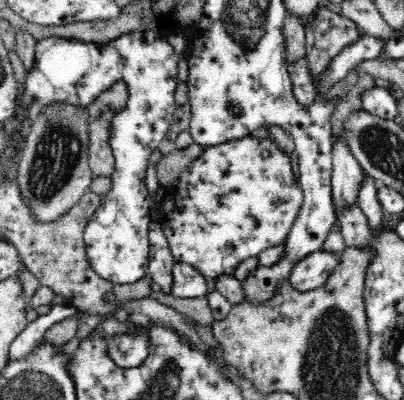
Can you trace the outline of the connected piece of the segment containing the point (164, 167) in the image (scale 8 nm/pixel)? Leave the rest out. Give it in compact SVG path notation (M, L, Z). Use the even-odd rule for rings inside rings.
M192 142L192 145L182 149L176 149L168 155L161 156L156 163L157 177L160 186L167 186L169 182L178 178L180 171L188 167L197 157L200 157L206 147Z

